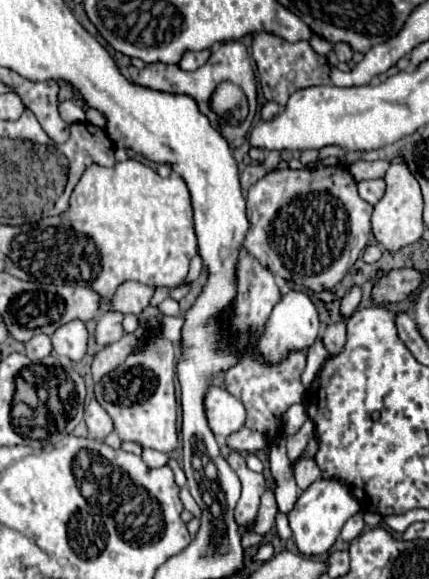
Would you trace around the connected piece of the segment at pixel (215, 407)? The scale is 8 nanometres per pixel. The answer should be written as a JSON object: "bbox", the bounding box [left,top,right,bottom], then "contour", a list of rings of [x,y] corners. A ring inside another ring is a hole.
{"bbox":[204,387,246,437],"contour":[[[210,387],[204,399],[204,407],[206,407],[210,429],[218,437],[228,437],[238,429],[242,429],[246,423],[244,405],[236,397],[232,397],[226,389]]]}

